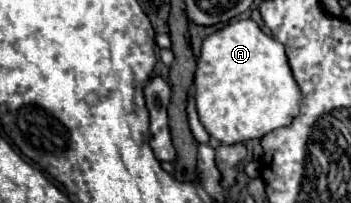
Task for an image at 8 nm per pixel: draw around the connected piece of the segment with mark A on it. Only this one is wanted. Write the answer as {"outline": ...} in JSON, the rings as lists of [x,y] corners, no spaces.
{"outline":[[[233,20],[205,36],[195,72],[195,104],[211,138],[221,144],[261,138],[297,116],[299,98],[283,44],[263,34],[255,20]]]}

